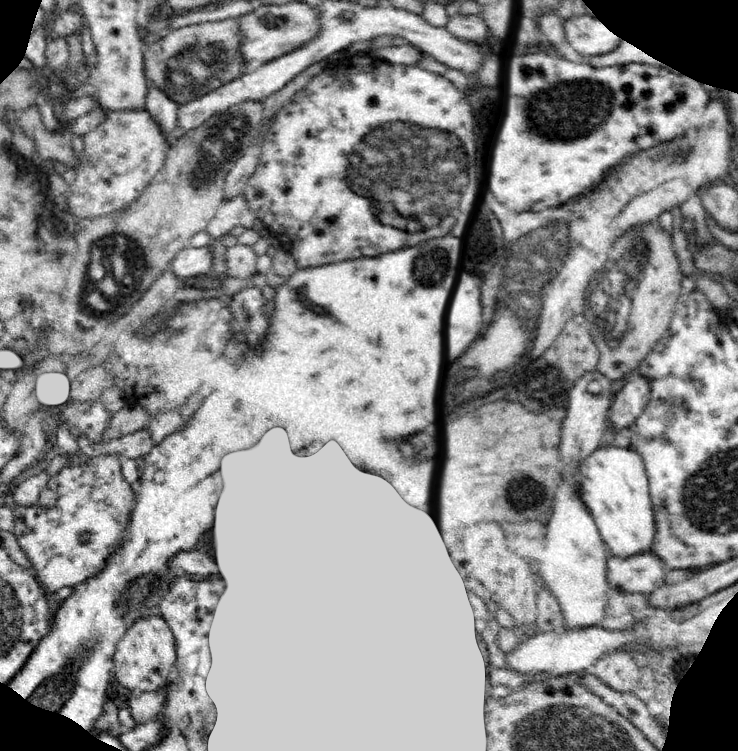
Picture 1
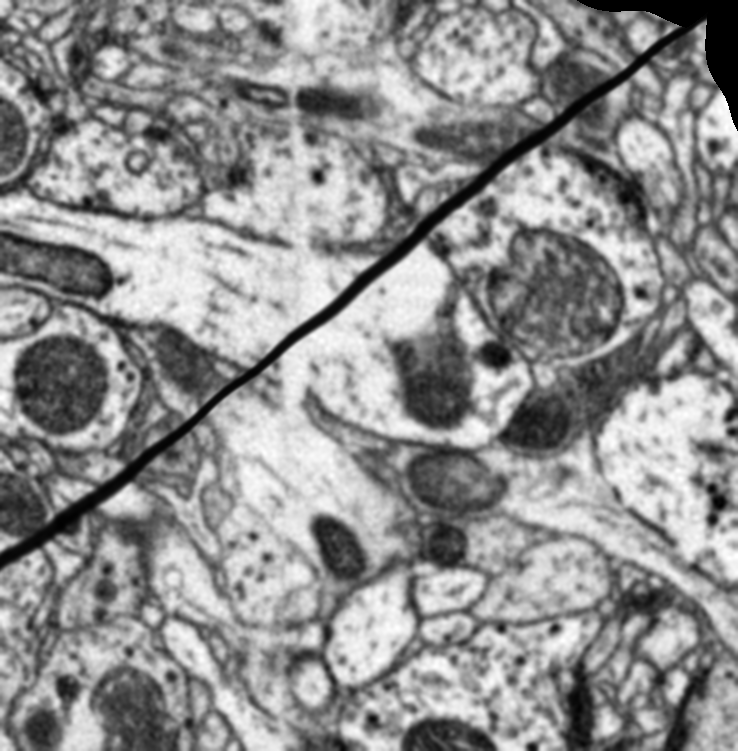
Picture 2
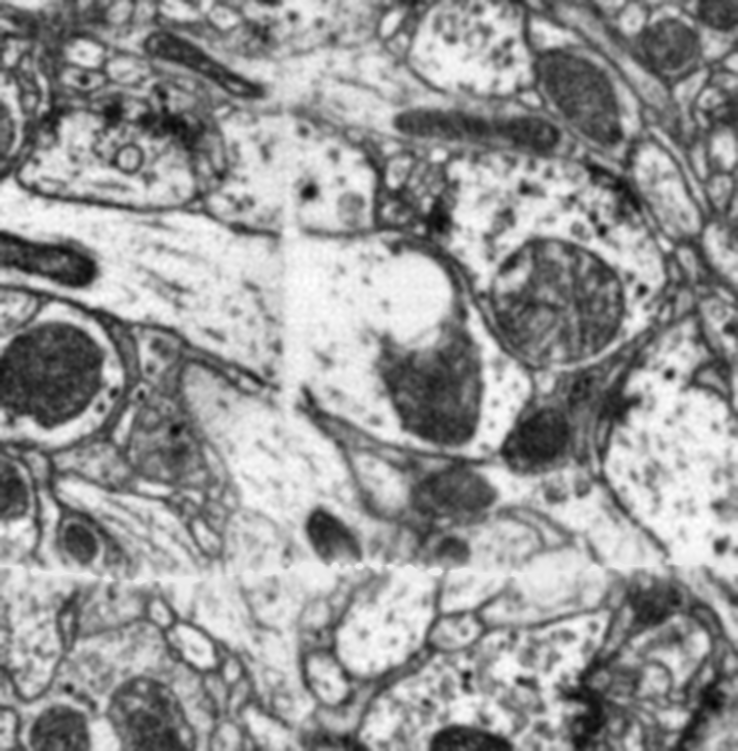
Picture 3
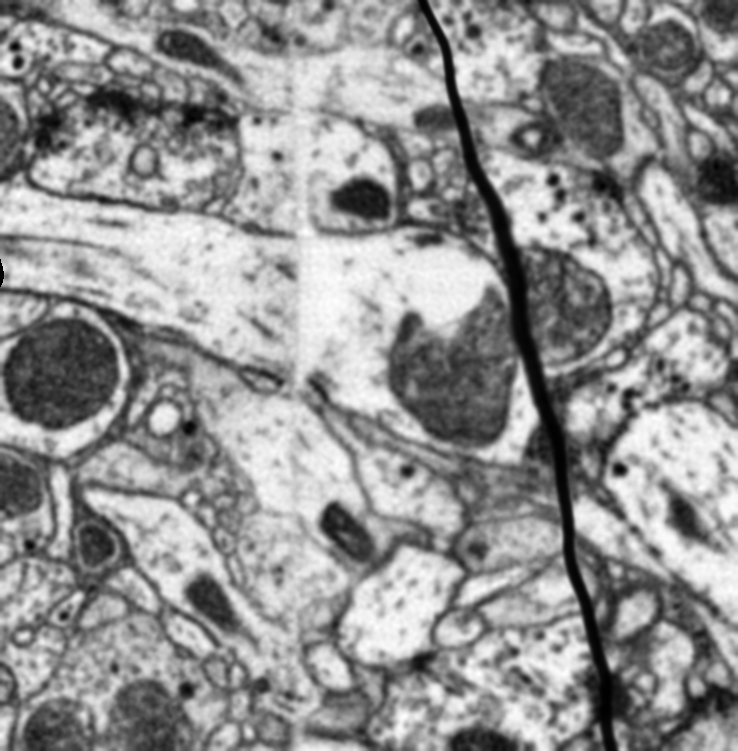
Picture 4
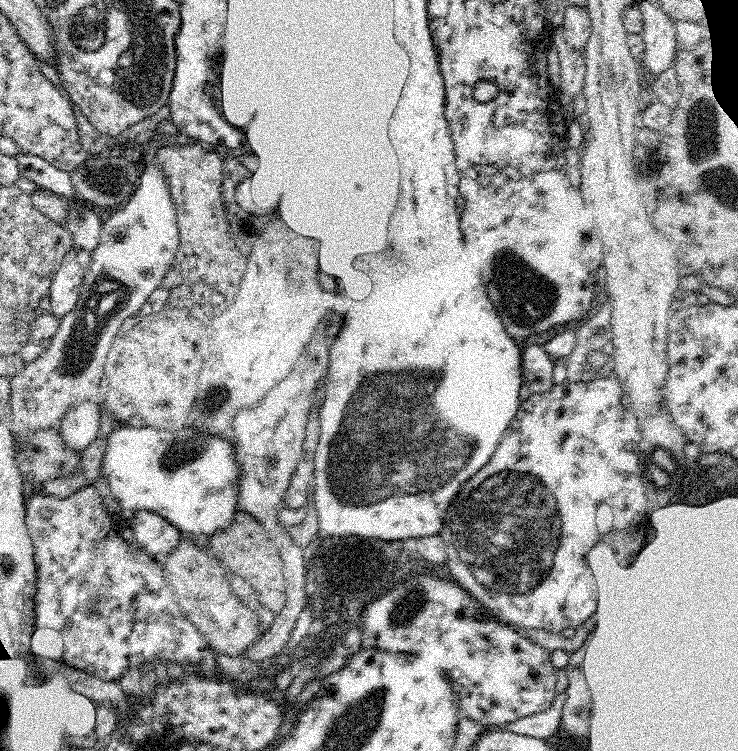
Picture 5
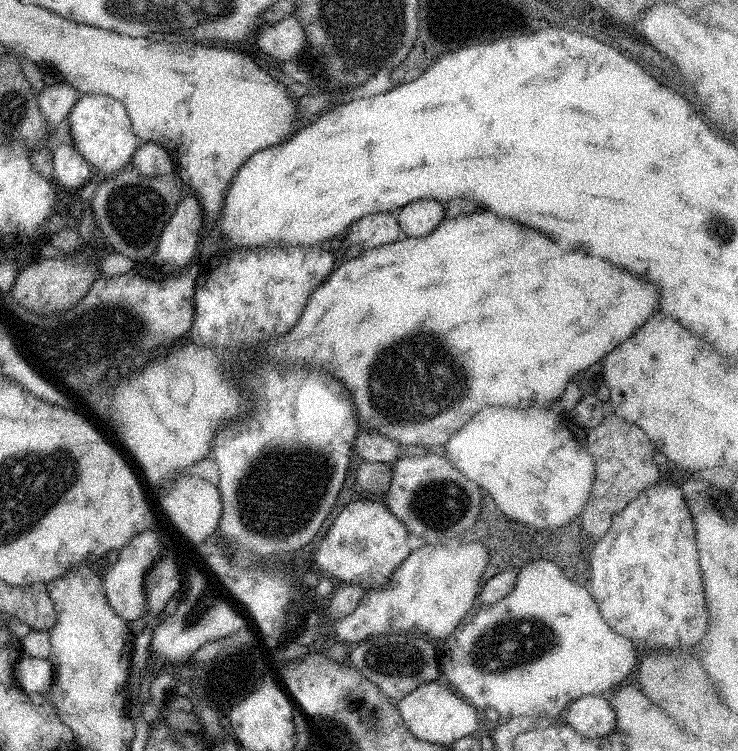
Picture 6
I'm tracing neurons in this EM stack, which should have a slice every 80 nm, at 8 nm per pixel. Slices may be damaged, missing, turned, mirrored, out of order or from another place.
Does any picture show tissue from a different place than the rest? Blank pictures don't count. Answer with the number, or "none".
6

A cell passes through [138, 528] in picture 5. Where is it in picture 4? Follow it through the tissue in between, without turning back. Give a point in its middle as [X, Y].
[461, 627]

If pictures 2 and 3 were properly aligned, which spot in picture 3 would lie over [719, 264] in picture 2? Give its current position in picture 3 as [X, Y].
[718, 270]

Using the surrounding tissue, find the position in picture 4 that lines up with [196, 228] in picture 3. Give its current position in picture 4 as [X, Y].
[207, 227]

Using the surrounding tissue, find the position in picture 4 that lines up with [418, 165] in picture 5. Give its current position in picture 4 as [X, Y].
[194, 255]

